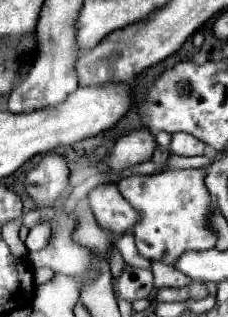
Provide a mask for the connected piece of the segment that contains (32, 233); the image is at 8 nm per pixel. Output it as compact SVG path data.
M45 222L37 224L35 228L31 228L31 230L29 230L29 236L27 236L27 240L25 240L27 250L29 250L29 252L35 252L35 250L45 248L45 246L49 244L49 236L51 236L49 226L47 226Z

